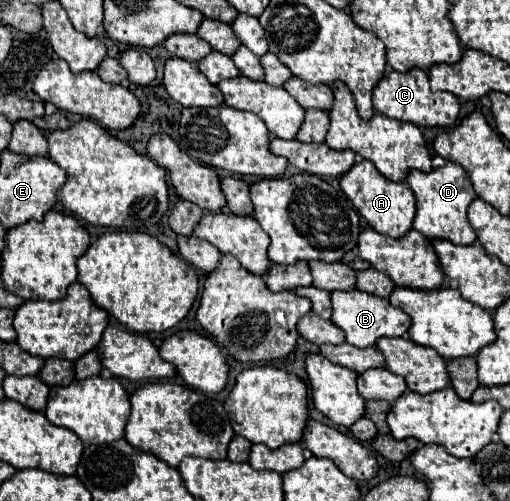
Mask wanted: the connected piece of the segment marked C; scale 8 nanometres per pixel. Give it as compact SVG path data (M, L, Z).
M410 70L406 74L402 72L386 72L384 80L374 88L374 108L380 114L386 114L390 118L396 118L400 122L412 122L416 126L454 126L460 112L460 102L456 96L448 92L432 92L428 84L428 72L426 70Z

